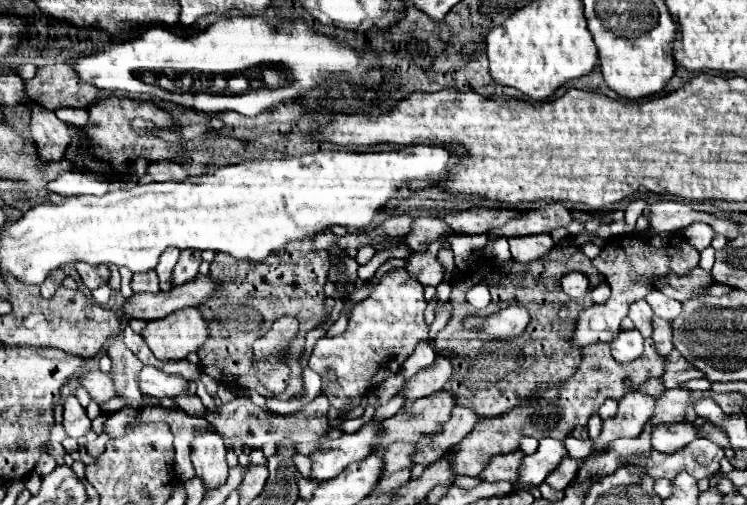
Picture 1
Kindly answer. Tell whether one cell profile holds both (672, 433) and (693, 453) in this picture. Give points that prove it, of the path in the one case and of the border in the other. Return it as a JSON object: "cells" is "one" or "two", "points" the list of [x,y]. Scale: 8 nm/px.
{"cells":"two","points":[[653,449],[658,452],[672,454],[672,452],[680,451],[680,448],[684,448],[684,446],[688,446],[688,444],[700,438]]}

